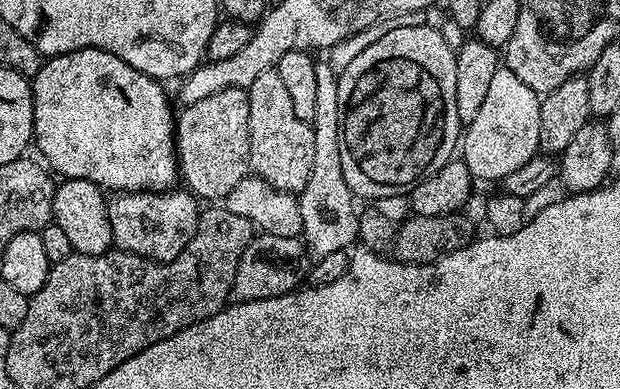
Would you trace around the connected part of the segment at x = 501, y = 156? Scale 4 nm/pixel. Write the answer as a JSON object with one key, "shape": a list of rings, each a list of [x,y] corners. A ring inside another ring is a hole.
{"shape":[[[498,67],[479,115],[472,119],[463,133],[463,160],[474,178],[500,182],[525,163],[538,156],[539,111],[541,97],[515,71]]]}

